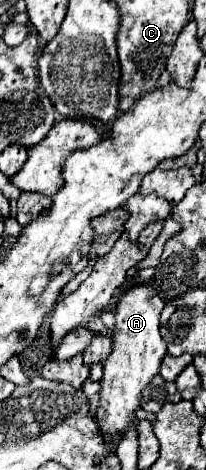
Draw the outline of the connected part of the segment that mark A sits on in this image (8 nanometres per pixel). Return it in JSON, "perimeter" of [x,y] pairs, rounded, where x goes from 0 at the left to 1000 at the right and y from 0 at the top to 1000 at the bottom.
{"perimeter":[[[714,602],[646,606],[578,628],[558,653],[549,747],[500,781],[490,862],[471,870],[471,896],[519,938],[539,938],[558,921],[607,921],[626,896],[655,891],[655,874],[684,866],[684,832],[723,819],[743,798],[772,794],[782,764],[811,751],[811,734],[772,709],[772,670],[791,653],[791,632],[743,606]]]}

